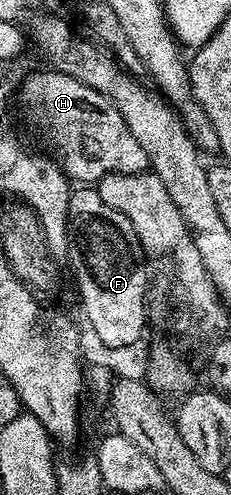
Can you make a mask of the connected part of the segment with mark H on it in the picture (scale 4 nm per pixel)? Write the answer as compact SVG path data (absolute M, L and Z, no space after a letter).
M43 69L34 71L21 84L20 102L73 183L95 184L107 174L142 174L149 169L142 144L134 140L126 120L122 120L122 112L110 99L60 70Z

